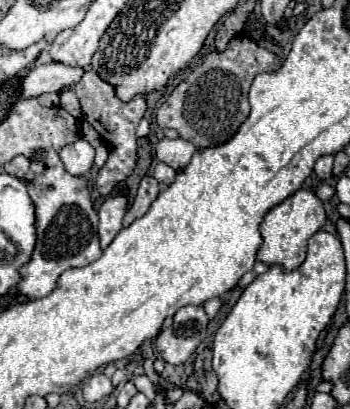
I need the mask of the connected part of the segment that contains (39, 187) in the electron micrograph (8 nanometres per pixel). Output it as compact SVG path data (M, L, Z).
M47 152L45 160L31 158L31 168L25 176L25 184L27 184L29 196L33 198L35 208L37 208L37 246L33 250L29 264L25 264L21 268L23 280L17 288L19 288L19 292L23 292L29 298L43 298L57 288L57 278L65 270L87 266L87 264L95 262L103 250L99 246L99 236L97 236L97 212L93 210L93 202L91 202L87 184L83 178L69 176L69 172L65 172L63 162L57 152Z

